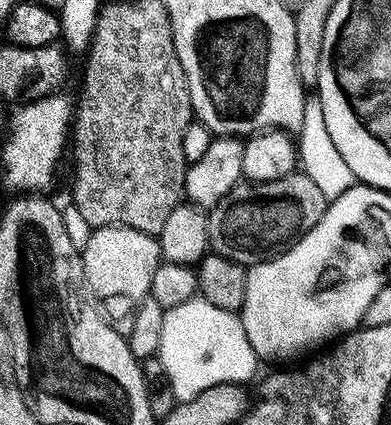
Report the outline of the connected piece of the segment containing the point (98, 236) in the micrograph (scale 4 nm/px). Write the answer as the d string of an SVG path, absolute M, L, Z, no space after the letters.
M98 227L82 250L84 272L92 292L109 320L131 320L140 303L150 295L154 275L162 262L160 240L129 227Z

